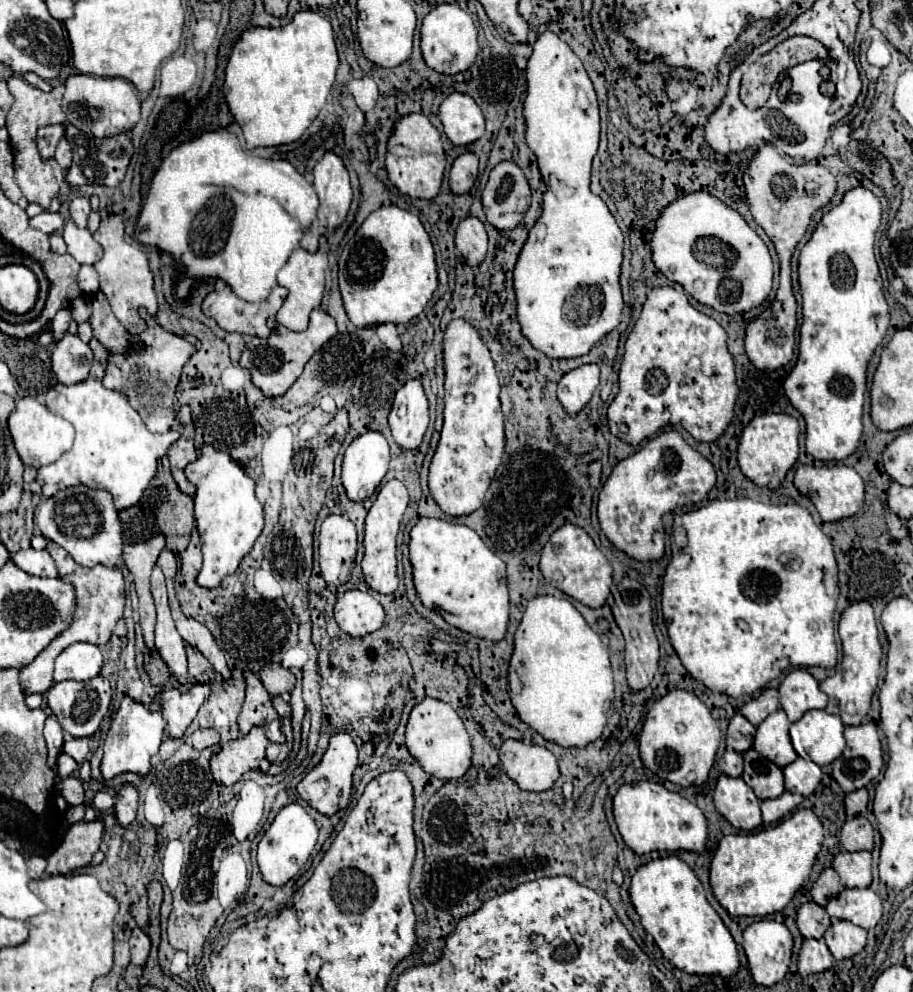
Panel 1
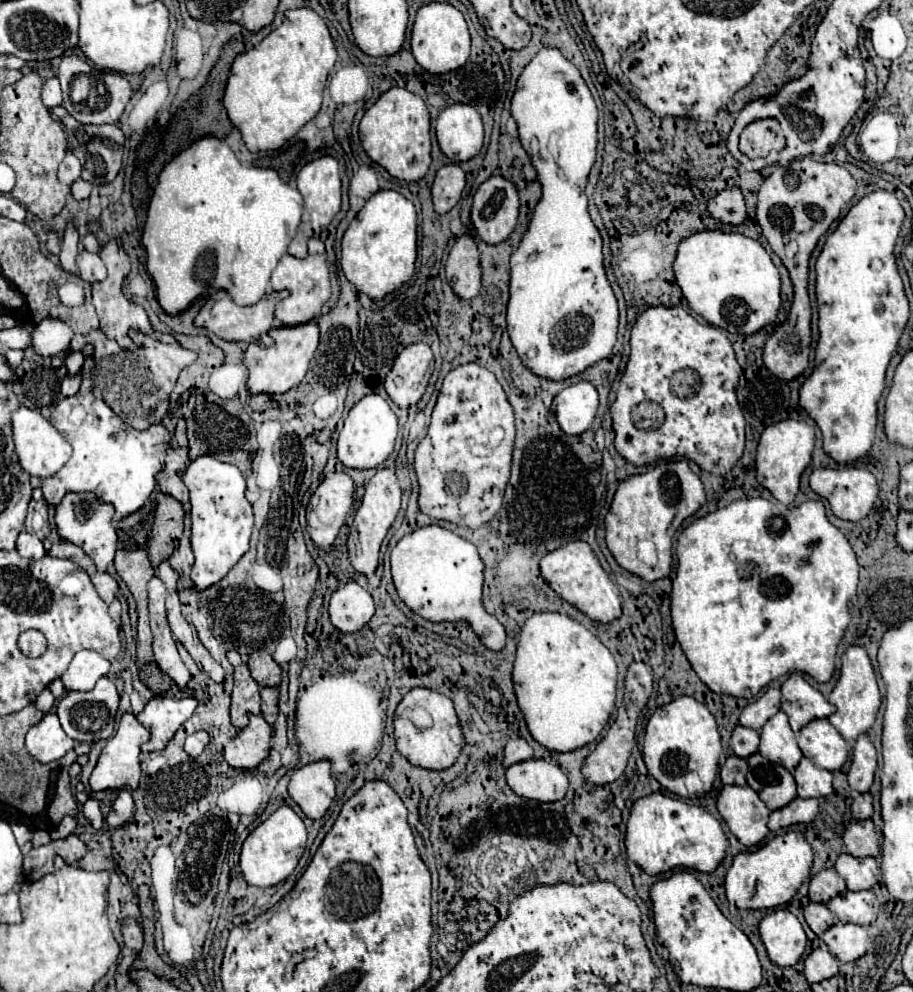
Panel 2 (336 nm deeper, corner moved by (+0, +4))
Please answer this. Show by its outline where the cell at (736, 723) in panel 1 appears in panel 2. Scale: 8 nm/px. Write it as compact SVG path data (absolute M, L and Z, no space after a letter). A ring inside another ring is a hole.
M735 726L729 746L731 746L731 750L733 750L735 756L739 756L739 758L749 758L751 754L757 752L759 734L757 734L755 730L751 730L751 728Z

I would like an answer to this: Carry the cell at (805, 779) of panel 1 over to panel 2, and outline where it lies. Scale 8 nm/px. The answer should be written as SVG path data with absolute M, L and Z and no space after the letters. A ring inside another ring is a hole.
M803 758L799 766L793 770L797 782L799 798L825 798L833 792L831 778L833 774L817 768L809 758Z

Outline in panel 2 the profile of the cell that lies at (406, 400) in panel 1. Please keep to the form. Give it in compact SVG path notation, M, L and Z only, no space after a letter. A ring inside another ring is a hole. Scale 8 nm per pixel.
M425 342L403 348L385 378L385 390L399 408L409 408L421 400L433 372L433 350Z

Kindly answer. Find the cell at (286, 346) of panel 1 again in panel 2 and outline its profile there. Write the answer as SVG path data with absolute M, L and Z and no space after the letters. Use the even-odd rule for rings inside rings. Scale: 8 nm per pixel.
M315 322L299 324L299 326L285 326L285 328L273 328L269 332L273 338L273 346L259 346L259 344L249 344L243 364L249 370L249 380L247 380L247 390L251 394L283 394L297 386L307 368L309 360L313 358L313 352L317 350L319 344L319 326Z

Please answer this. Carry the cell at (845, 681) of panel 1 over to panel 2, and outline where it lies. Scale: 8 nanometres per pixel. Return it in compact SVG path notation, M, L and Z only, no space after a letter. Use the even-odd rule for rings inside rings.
M851 646L841 656L841 678L837 680L833 692L829 694L829 702L837 708L835 714L829 716L829 722L837 728L837 732L853 744L859 734L867 734L871 724L875 722L875 716L881 706L881 694L875 680L875 670L871 666L871 660L867 652L861 646Z

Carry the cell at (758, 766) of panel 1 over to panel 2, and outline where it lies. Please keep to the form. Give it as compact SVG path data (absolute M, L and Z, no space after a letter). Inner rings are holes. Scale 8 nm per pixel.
M759 752L747 758L749 774L747 784L759 794L769 810L779 810L787 806L795 796L795 780L791 772L779 764L771 764Z

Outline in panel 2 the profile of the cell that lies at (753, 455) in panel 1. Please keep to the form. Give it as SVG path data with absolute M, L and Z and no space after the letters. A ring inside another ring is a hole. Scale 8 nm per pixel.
M781 420L777 424L771 424L763 430L759 438L759 448L757 448L757 480L763 488L767 488L781 504L789 506L797 498L799 492L799 480L803 470L811 462L815 446L815 430L807 422L797 422L797 420Z

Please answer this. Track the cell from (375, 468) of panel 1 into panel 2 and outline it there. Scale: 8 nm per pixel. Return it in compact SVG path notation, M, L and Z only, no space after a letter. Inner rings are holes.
M367 394L351 408L345 420L345 426L337 442L337 456L345 466L351 468L359 468L359 470L377 468L393 452L395 438L397 438L397 416L389 408L387 400L381 398L379 394Z

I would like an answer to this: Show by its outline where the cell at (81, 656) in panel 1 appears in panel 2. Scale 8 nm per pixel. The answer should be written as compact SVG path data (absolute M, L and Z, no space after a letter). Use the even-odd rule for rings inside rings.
M81 650L73 656L67 672L61 676L61 682L65 690L79 690L87 692L93 690L95 682L103 676L107 676L111 664L101 654L93 650Z

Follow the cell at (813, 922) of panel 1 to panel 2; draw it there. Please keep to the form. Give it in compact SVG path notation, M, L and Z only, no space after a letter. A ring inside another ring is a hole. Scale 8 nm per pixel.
M809 904L805 908L805 922L817 936L823 936L823 932L831 928L837 920L825 904Z

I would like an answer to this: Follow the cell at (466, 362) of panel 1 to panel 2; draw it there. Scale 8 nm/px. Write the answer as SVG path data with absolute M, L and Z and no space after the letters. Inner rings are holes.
M475 362L453 368L443 380L427 436L415 450L419 510L471 530L487 524L503 504L511 476L513 440L513 408L497 378Z

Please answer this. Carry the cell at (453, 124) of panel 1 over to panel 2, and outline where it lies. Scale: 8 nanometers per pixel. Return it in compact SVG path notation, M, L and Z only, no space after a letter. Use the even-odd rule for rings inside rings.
M453 104L439 114L437 142L453 162L465 162L483 148L483 124L479 112L469 104Z

